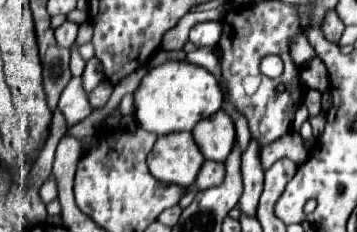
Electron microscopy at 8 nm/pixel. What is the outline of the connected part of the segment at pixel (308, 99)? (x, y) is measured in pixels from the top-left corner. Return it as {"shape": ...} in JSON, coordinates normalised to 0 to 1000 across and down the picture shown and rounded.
{"shape":[[[860,388],[849,440],[866,466],[866,491],[882,500],[882,491],[899,483],[899,397],[894,388]]]}

